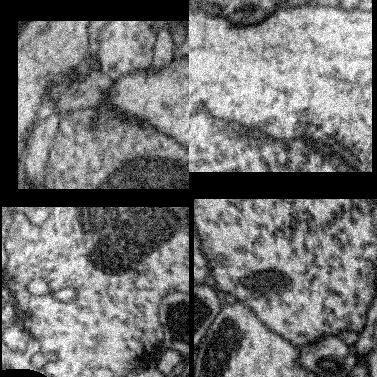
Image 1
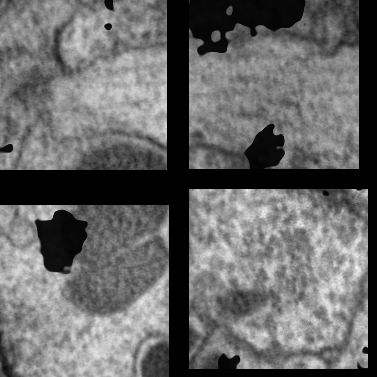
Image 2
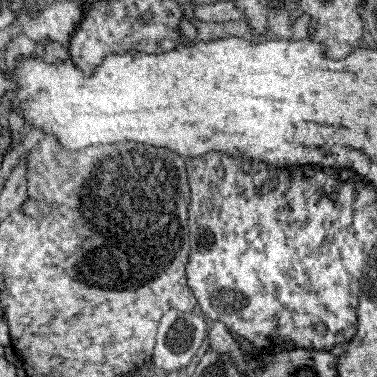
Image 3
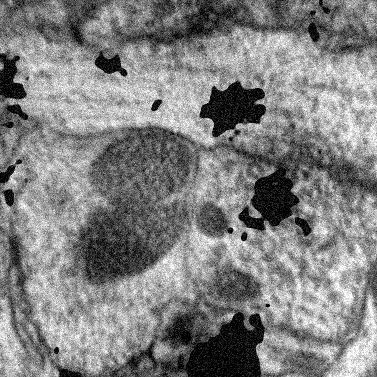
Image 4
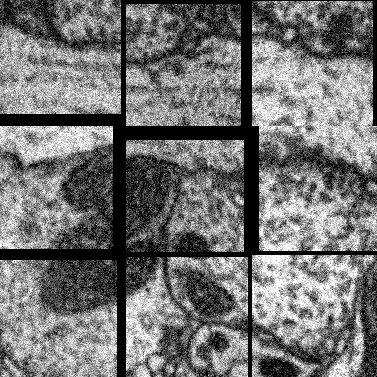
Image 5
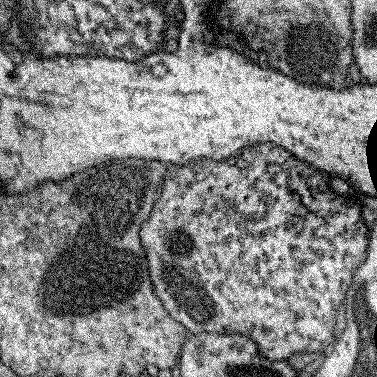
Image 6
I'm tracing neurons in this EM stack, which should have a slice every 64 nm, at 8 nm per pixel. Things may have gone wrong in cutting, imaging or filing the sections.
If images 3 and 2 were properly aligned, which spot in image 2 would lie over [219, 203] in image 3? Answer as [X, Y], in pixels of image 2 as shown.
[218, 204]

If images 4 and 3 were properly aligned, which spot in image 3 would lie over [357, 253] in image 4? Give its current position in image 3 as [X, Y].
[345, 255]

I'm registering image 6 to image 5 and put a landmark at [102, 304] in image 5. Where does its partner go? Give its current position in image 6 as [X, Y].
[104, 308]

